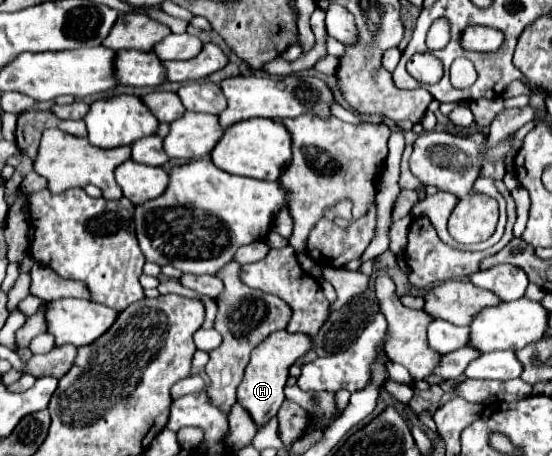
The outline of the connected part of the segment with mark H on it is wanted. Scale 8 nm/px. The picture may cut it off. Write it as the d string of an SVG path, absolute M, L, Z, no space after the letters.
M278 330L270 334L262 344L254 348L254 354L250 358L250 364L246 368L244 380L238 386L238 402L246 410L250 410L250 416L254 416L254 422L258 422L258 428L262 428L272 416L278 414L282 402L284 402L284 386L288 380L290 366L304 356L312 348L312 338L306 334L292 334L288 330Z

